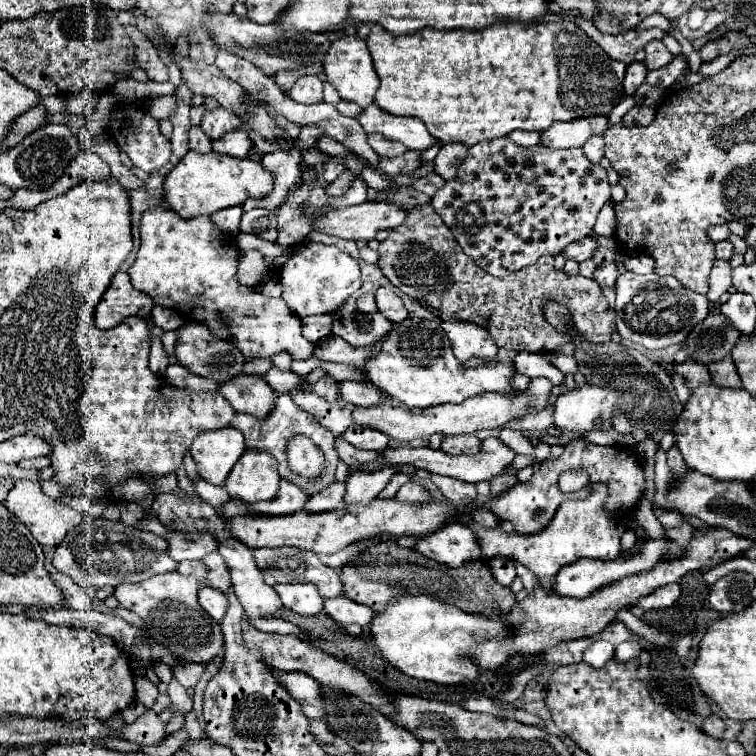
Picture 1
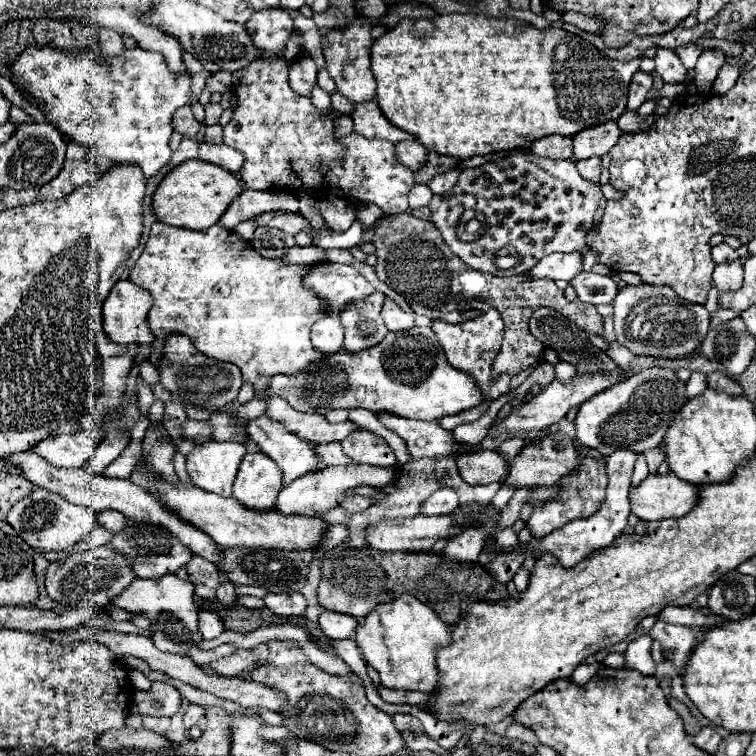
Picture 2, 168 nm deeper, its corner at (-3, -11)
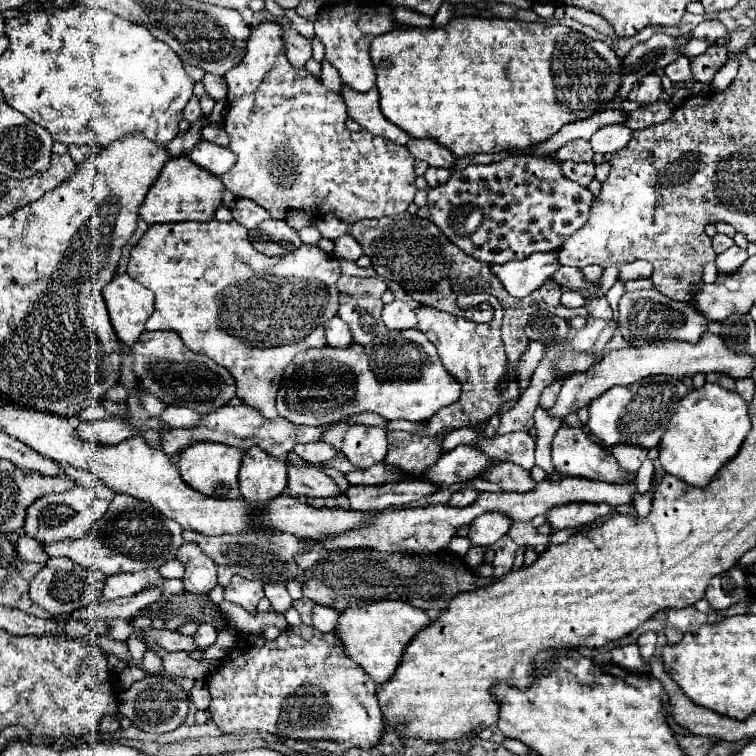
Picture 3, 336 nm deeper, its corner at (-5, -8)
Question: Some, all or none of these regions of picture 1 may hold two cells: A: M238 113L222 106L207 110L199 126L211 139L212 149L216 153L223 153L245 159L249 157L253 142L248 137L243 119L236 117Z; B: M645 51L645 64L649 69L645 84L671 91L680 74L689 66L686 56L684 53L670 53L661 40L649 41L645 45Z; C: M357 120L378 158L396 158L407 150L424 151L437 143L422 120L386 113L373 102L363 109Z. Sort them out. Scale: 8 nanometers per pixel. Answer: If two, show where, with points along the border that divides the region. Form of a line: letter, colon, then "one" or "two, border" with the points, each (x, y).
A: two, border (245, 129), (230, 130), (211, 140)
B: two, border (675, 55), (665, 66), (649, 70)
C: two, border (367, 134), (372, 132), (380, 133), (388, 139), (397, 140), (407, 149)

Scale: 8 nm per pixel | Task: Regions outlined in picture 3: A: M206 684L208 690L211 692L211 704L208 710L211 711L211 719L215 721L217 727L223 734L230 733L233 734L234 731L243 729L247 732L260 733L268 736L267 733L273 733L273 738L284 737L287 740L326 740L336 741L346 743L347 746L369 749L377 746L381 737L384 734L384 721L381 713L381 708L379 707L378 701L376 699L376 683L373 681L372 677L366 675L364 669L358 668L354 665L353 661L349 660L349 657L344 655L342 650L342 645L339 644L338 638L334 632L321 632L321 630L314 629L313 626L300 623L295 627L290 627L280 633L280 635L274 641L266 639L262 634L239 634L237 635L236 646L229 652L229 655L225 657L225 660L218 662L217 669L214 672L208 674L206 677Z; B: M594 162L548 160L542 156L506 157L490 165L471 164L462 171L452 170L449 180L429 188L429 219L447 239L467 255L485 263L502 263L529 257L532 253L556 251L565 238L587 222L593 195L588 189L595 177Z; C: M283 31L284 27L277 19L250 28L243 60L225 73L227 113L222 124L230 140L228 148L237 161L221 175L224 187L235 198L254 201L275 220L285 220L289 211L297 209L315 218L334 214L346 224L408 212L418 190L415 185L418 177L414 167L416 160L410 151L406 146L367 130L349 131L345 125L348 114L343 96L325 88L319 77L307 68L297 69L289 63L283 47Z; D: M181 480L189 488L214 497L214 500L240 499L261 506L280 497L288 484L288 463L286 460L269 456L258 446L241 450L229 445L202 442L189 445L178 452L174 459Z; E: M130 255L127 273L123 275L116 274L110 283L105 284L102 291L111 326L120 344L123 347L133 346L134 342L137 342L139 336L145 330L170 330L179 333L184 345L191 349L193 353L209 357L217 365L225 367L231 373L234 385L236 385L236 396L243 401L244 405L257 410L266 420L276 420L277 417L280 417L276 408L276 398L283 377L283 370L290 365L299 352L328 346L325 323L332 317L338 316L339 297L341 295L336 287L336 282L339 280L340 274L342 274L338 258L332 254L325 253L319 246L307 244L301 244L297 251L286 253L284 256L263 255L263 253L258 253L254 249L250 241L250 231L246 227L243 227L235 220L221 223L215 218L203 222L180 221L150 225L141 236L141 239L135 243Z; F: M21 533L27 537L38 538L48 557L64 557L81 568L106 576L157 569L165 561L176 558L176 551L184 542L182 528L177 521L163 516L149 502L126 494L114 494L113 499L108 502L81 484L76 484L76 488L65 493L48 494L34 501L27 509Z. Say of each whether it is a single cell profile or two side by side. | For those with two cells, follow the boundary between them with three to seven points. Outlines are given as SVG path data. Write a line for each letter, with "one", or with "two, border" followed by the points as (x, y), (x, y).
A: one
B: two, border (561, 162), (561, 173), (568, 180), (586, 187)
C: one
D: two, border (244, 450), (237, 474), (238, 491), (244, 499)
E: two, border (126, 274), (143, 284), (153, 294), (154, 304), (152, 312), (145, 322), (146, 329)
F: two, border (109, 502), (104, 515), (83, 536), (41, 542)

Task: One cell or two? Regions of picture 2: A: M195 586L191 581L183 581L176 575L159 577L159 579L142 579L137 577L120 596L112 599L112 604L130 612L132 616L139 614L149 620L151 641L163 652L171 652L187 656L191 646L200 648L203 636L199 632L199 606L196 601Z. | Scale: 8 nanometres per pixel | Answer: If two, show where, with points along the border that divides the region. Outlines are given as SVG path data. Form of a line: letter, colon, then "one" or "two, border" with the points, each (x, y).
A: one

